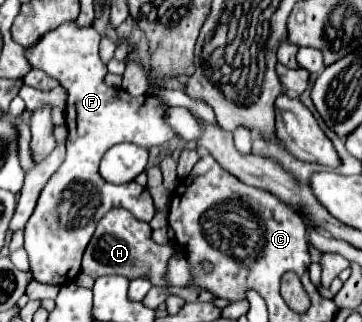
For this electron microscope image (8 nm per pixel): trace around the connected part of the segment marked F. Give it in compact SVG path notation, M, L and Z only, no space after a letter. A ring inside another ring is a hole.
M70 20L70 22L64 22L60 28L50 30L48 34L40 36L32 46L28 46L24 50L24 56L34 70L46 72L48 76L58 80L68 90L66 126L68 126L70 134L68 134L68 142L66 142L66 158L64 158L62 166L50 176L46 186L42 188L38 204L24 228L24 250L28 252L28 258L30 258L30 270L32 270L34 278L44 284L62 286L64 282L72 282L78 276L82 254L84 254L98 222L110 210L126 208L128 212L132 212L134 218L138 218L142 222L150 222L154 218L152 196L144 186L140 186L136 182L116 186L116 184L106 182L98 174L98 162L100 162L102 154L120 142L132 142L132 144L138 144L138 146L150 150L152 146L162 146L164 142L174 138L174 130L166 122L166 114L168 114L170 106L164 102L164 98L152 96L152 94L132 96L122 88L108 88L104 84L106 66L102 64L102 60L98 56L98 44L100 44L100 34L92 26L82 28L76 24L76 20Z

